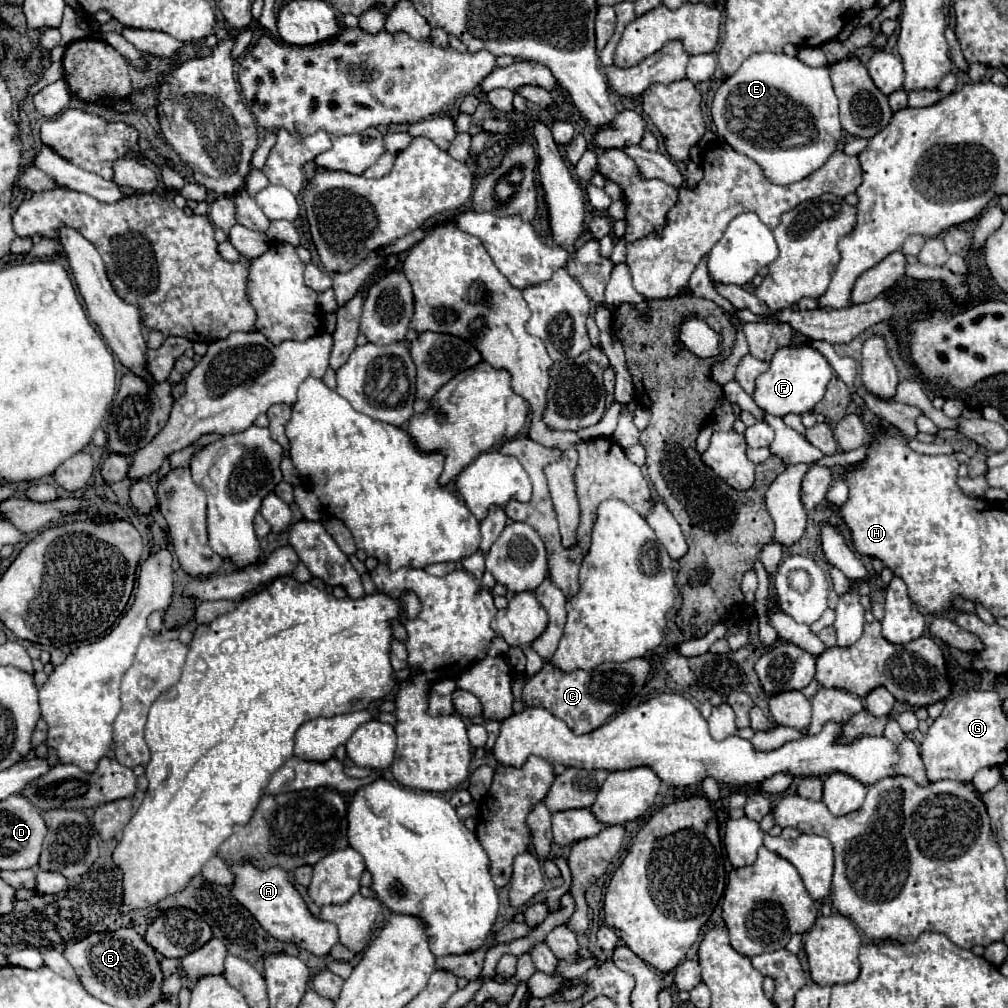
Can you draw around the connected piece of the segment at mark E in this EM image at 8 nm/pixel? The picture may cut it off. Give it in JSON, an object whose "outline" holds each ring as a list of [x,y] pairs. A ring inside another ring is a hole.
{"outline":[[[761,52],[749,56],[741,68],[729,76],[715,92],[711,118],[717,134],[739,154],[755,160],[769,182],[791,184],[807,178],[819,170],[827,158],[835,152],[835,146],[843,134],[839,124],[837,96],[831,86],[829,68],[811,68],[797,60],[795,56]]]}

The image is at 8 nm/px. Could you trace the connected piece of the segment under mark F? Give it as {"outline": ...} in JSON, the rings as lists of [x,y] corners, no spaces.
{"outline":[[[785,346],[775,352],[769,370],[757,376],[753,400],[763,412],[773,416],[783,418],[785,414],[805,414],[811,412],[815,404],[823,398],[829,380],[831,380],[831,366],[821,352],[809,346],[797,346],[797,348]]]}

